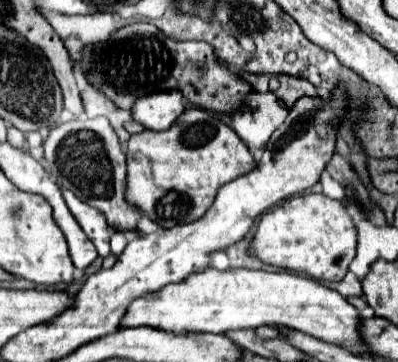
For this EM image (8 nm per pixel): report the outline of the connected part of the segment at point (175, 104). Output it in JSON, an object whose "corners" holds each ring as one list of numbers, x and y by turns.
{"corners":[[181,90,149,94,133,104,133,118,147,130,167,130,183,114,185,98]]}

